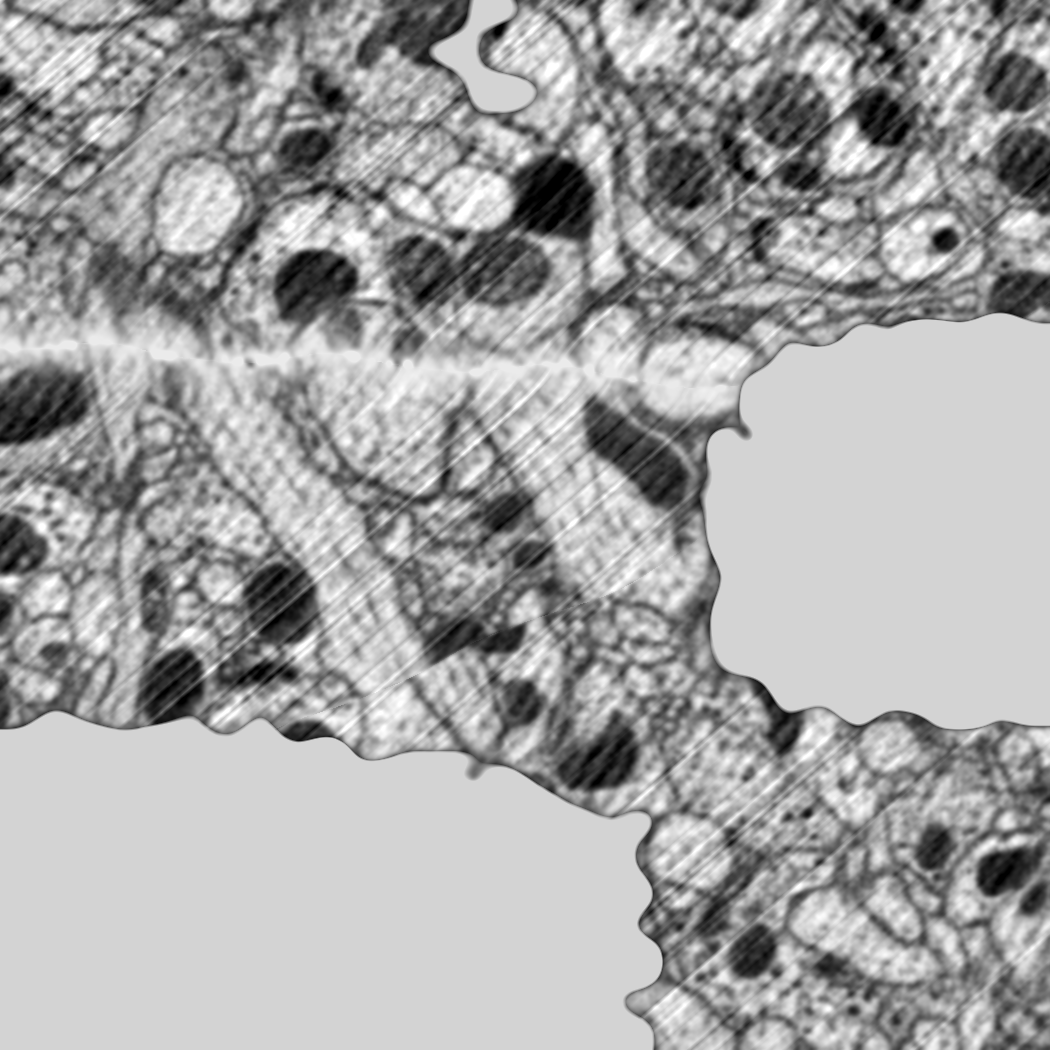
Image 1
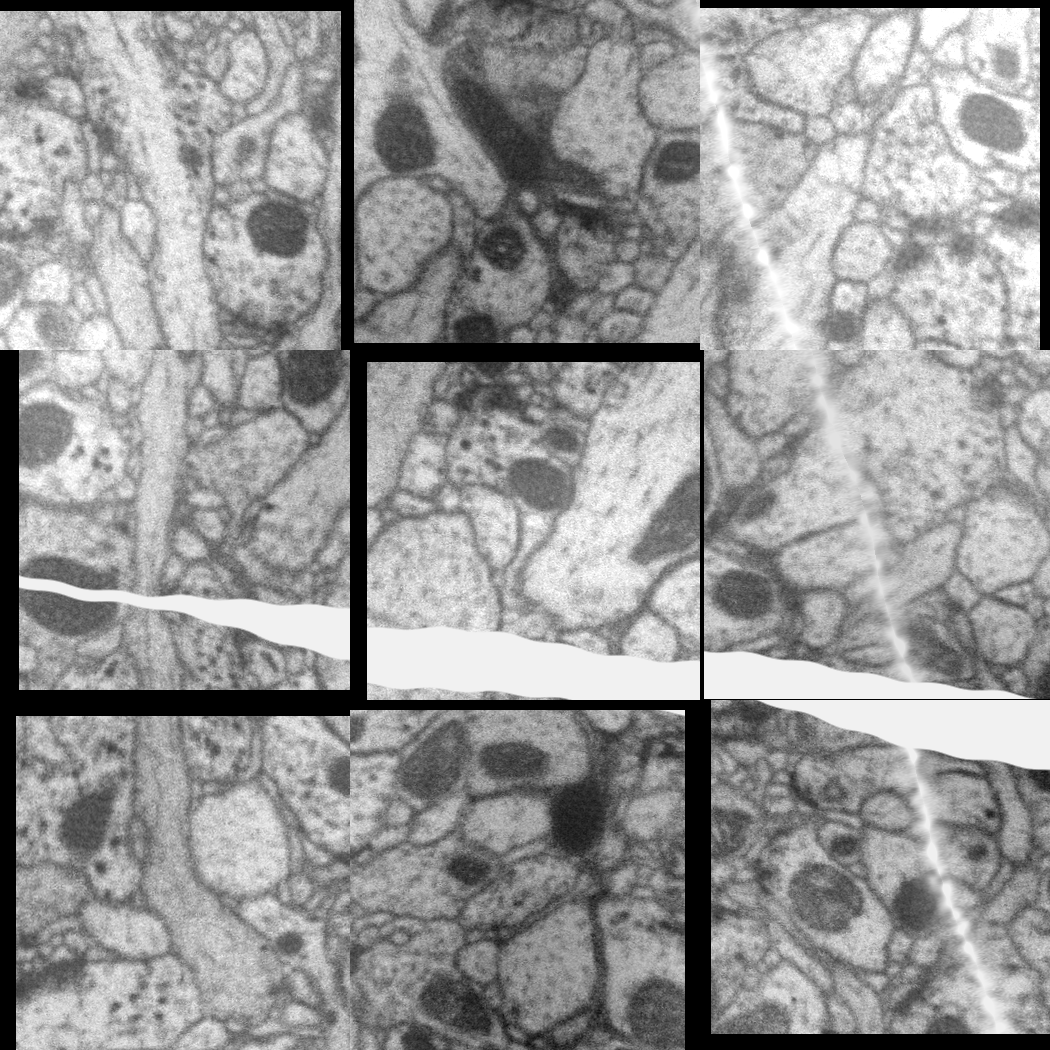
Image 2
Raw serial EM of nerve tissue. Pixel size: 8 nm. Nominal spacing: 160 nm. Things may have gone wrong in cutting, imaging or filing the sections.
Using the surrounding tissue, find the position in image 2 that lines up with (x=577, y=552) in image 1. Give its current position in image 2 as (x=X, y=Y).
(x=606, y=446)

